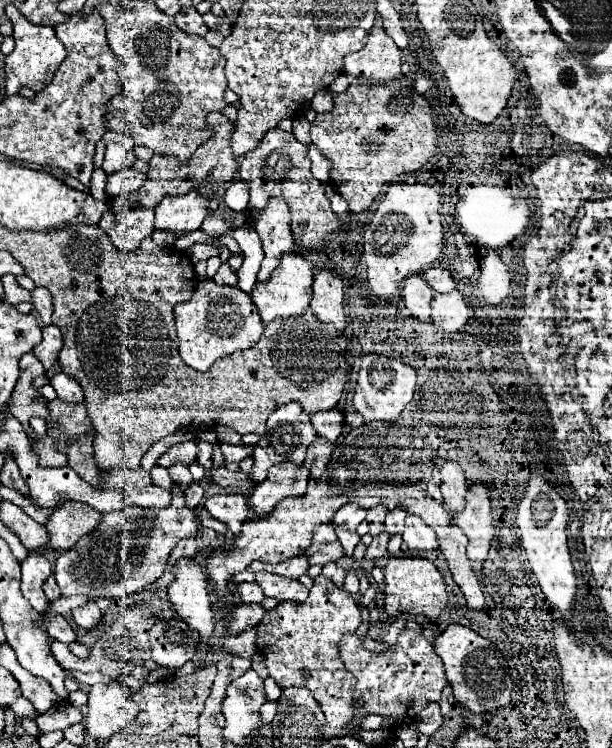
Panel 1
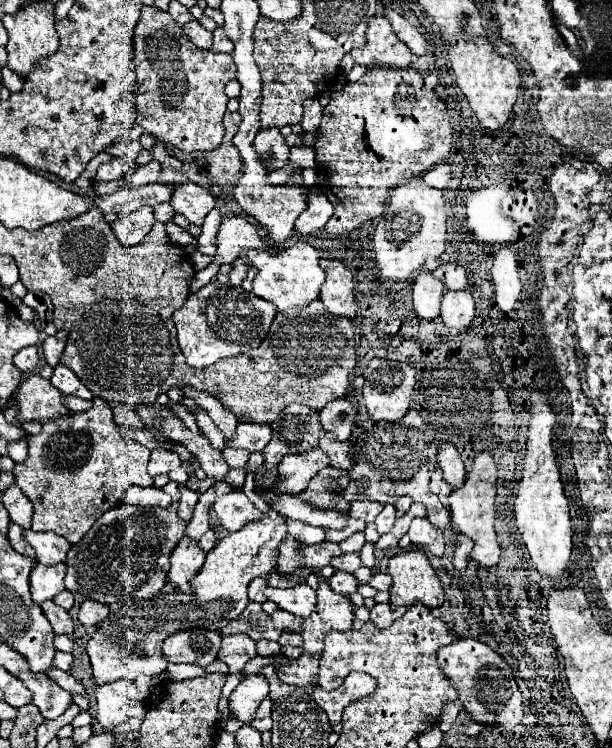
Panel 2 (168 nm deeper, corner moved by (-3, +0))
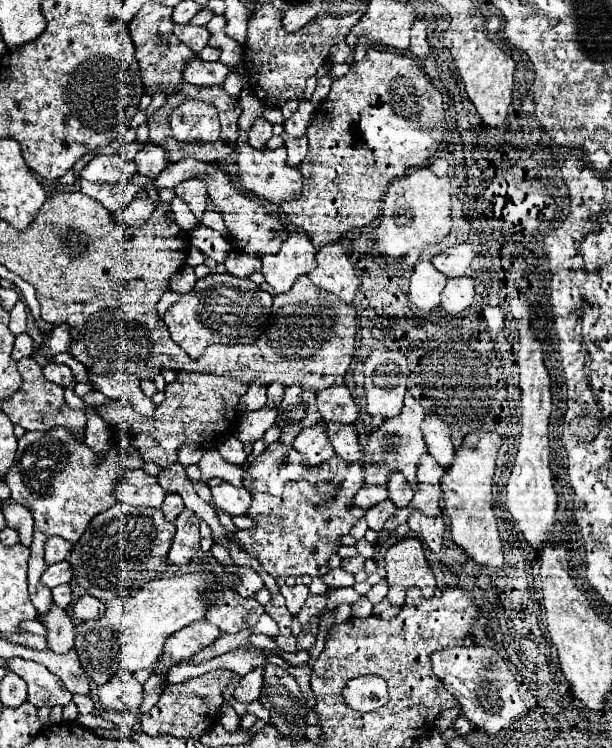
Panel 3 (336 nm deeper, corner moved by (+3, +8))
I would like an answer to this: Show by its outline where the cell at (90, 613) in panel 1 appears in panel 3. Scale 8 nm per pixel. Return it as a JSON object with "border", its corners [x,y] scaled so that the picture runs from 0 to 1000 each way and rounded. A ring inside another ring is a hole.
{"border":[[[137,794],[124,802],[121,821],[124,821],[127,829],[157,829],[170,821],[170,807],[160,799],[154,799],[147,794]]]}

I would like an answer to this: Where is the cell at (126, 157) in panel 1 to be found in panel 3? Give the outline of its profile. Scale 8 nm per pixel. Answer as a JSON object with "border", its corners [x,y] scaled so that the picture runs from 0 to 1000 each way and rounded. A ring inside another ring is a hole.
{"border":[[[186,206],[186,209],[157,209],[150,217],[137,222],[137,227],[131,230],[131,238],[147,243],[203,246],[219,233],[222,233],[219,217],[206,217],[193,206]]]}

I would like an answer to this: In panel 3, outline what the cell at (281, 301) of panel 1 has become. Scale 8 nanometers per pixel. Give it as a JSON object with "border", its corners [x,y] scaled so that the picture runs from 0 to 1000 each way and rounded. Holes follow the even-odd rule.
{"border":[[[474,313],[461,326],[458,337],[428,342],[428,366],[435,377],[448,385],[448,393],[467,393],[490,369],[513,361],[513,340],[520,334],[500,313]]]}

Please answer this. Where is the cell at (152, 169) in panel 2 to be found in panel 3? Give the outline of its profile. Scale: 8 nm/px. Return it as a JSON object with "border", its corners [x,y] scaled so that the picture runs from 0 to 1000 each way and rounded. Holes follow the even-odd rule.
{"border":[[[239,193],[219,211],[222,217],[222,225],[225,225],[225,233],[232,235],[258,235],[271,219],[275,219],[275,206],[261,198],[261,195],[252,195],[252,193]]]}

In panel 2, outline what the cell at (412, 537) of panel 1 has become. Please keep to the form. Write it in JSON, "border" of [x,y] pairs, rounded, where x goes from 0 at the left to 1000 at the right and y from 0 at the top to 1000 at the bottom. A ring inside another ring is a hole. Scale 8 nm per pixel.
{"border":[[[676,693],[667,717],[676,733],[686,733],[706,743],[725,741],[725,711],[706,703],[696,693]]]}

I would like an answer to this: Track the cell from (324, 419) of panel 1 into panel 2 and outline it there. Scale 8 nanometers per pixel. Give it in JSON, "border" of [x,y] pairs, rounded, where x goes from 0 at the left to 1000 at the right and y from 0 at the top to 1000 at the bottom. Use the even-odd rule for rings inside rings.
{"border":[[[562,532],[542,535],[523,548],[523,564],[533,578],[549,580],[556,588],[569,588],[582,567],[582,543]]]}

